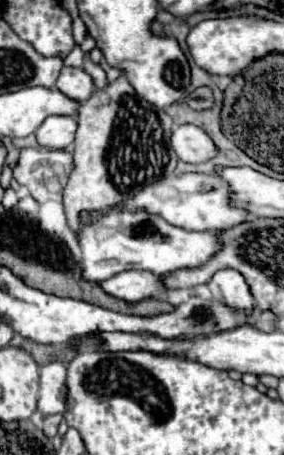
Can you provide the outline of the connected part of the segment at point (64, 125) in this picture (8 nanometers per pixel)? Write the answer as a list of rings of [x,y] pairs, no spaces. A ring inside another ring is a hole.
[[[48,117],[36,131],[36,139],[46,149],[66,149],[76,135],[74,117]]]

